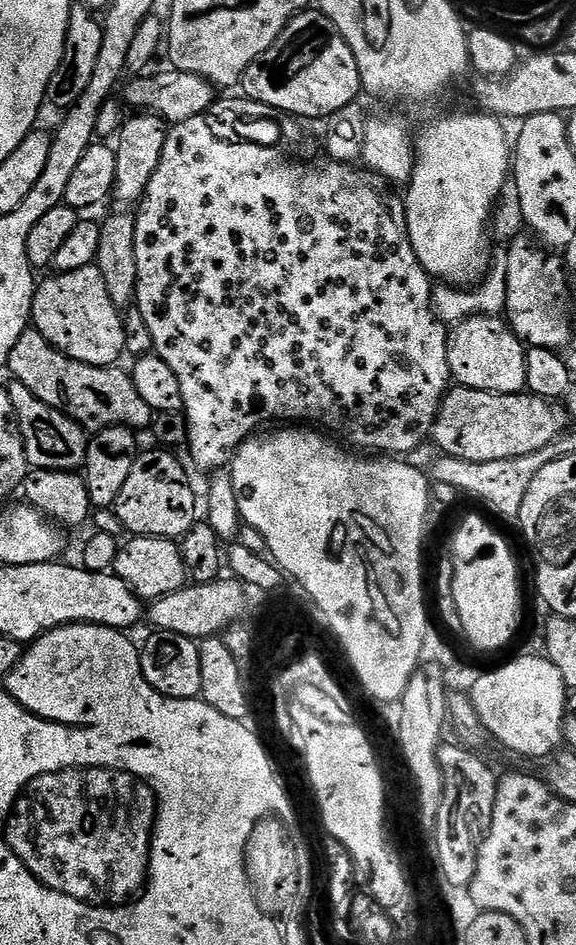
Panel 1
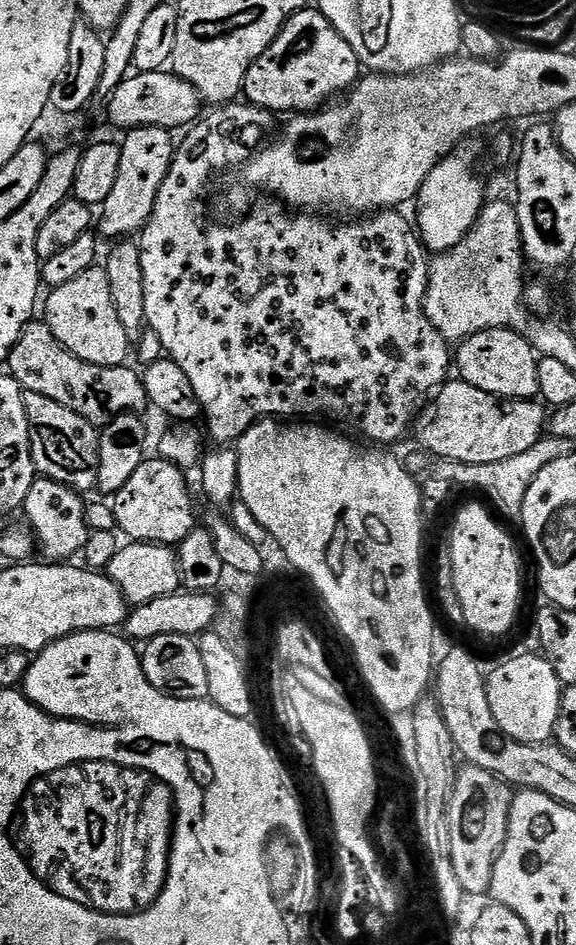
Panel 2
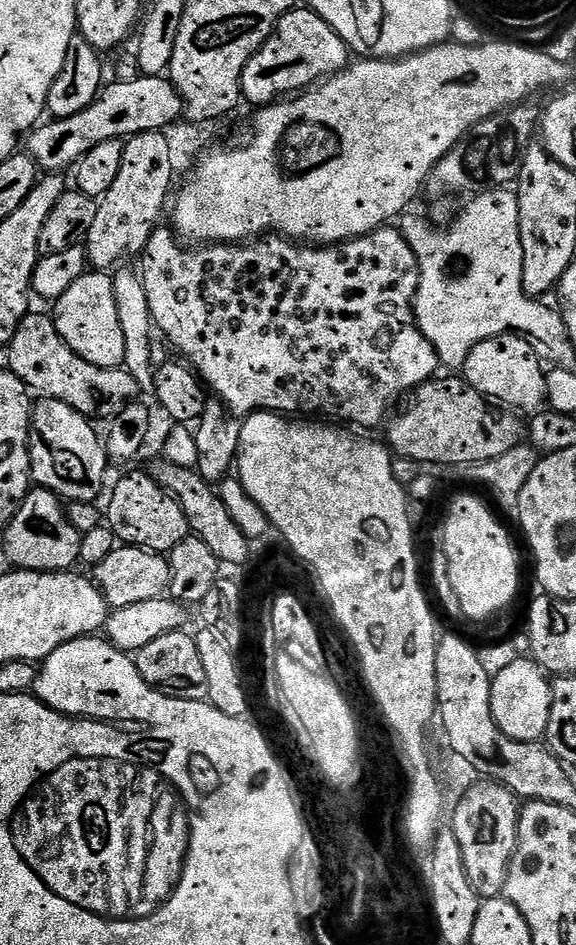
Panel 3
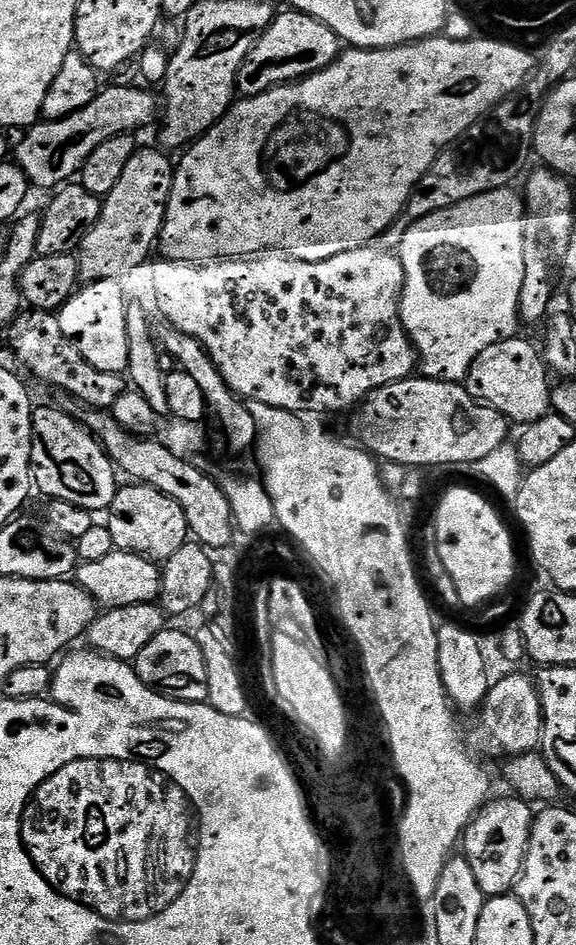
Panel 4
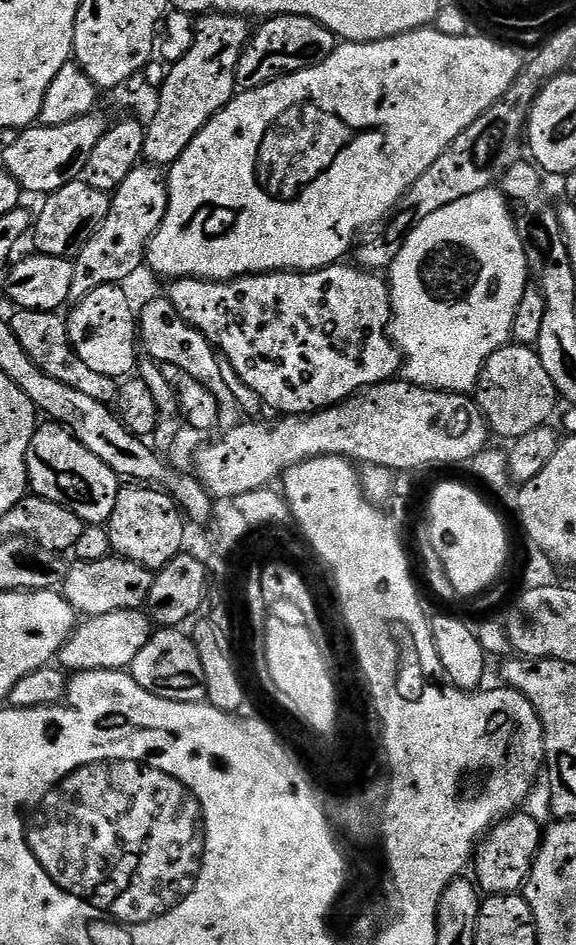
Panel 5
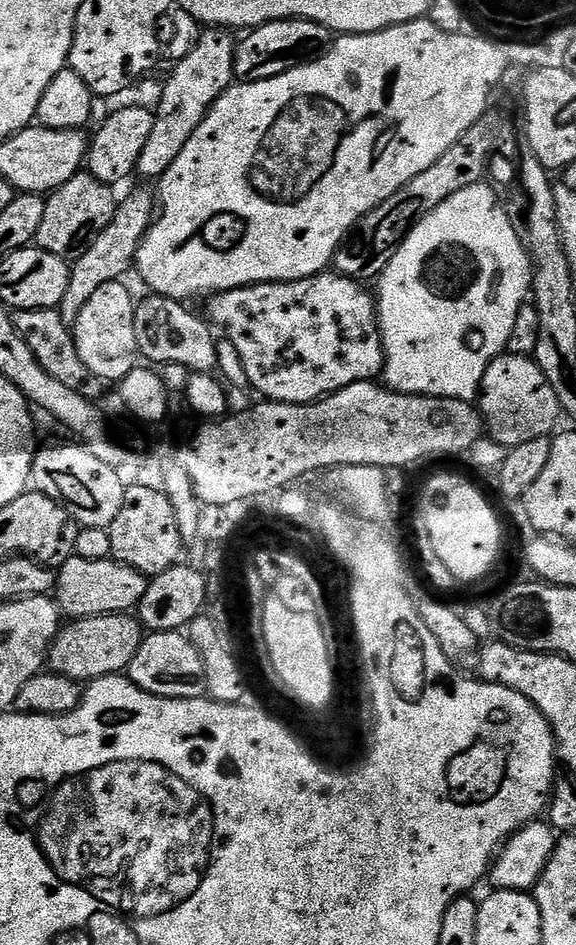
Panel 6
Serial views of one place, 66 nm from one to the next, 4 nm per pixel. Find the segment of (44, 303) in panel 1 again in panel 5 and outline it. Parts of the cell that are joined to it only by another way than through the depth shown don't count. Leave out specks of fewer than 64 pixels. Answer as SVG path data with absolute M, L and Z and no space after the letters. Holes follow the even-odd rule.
M114 284L102 286L79 301L73 307L76 309L66 316L70 342L78 358L82 358L86 366L98 370L98 374L113 378L131 377L138 368L138 316L134 308L132 312L132 304L124 290Z

